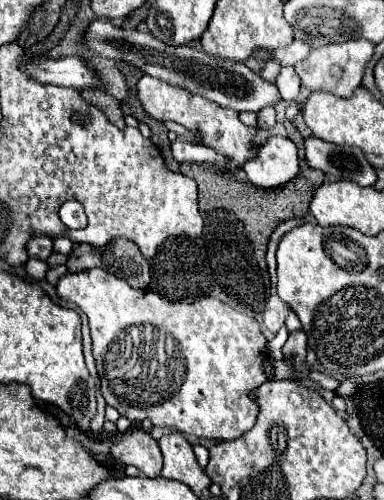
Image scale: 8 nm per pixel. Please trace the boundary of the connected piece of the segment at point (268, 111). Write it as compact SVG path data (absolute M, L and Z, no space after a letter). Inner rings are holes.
M264 106L264 110L258 112L258 128L272 128L274 124L276 124L274 106Z

